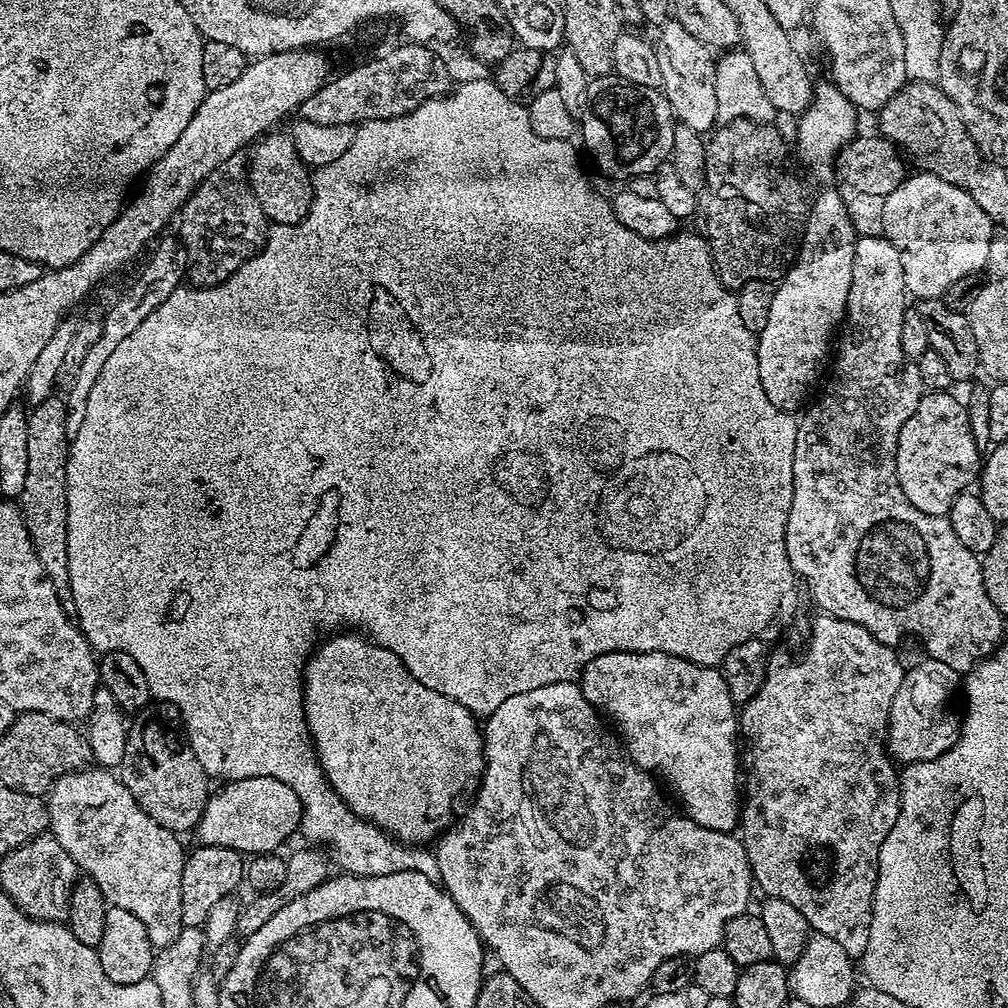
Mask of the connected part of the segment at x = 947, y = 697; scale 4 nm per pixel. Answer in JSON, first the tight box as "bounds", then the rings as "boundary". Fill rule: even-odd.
{"bounds":[886,659,963,764],"boundary":[[[923,659],[905,671],[902,686],[892,700],[893,711],[904,710],[904,718],[889,727],[886,743],[889,755],[900,764],[937,760],[956,745],[963,731],[961,673],[938,659]]]}

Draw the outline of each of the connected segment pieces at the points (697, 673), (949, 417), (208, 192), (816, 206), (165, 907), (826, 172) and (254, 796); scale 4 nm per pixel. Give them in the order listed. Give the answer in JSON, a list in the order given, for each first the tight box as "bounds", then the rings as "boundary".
[{"bounds":[578,652,742,832],"boundary":[[[607,652],[587,664],[578,683],[596,711],[614,725],[631,760],[676,791],[684,803],[683,815],[698,822],[698,826],[706,826],[706,830],[732,832],[739,825],[742,784],[736,779],[741,779],[742,772],[738,767],[738,706],[726,690],[719,667],[703,668],[664,652]]]},{"bounds":[898,391,982,516],"boundary":[[[929,391],[918,402],[918,410],[906,418],[902,434],[898,434],[898,482],[902,486],[902,494],[906,494],[906,498],[910,498],[910,506],[918,506],[922,514],[947,516],[950,506],[954,506],[954,498],[969,491],[977,483],[981,471],[982,452],[980,456],[967,410],[952,400],[950,393]]]},{"bounds":[178,154,265,288],"boundary":[[[240,154],[226,158],[222,166],[213,170],[192,191],[192,196],[178,213],[178,240],[188,247],[188,252],[192,252],[192,276],[200,280],[200,288],[212,288],[212,280],[220,280],[220,276],[232,279],[247,260],[265,251],[265,224],[264,220],[260,220],[261,208],[248,181],[248,164]]]},{"bounds":[756,188,858,414],"boundary":[[[832,188],[818,193],[816,200],[814,196],[808,209],[808,224],[804,228],[804,238],[798,253],[796,276],[785,275],[775,285],[769,320],[766,322],[766,328],[759,332],[756,341],[758,378],[762,378],[762,390],[766,390],[766,398],[770,398],[770,402],[774,402],[778,410],[792,414],[797,411],[795,408],[803,409],[808,391],[815,386],[824,363],[827,360],[829,363],[828,347],[832,344],[832,335],[835,332],[837,335],[846,316],[848,295],[852,285],[852,259],[857,239],[858,235],[848,213],[848,200],[840,197]]]},{"bounds":[46,766,186,949],"boundary":[[[89,766],[79,772],[68,772],[64,776],[59,776],[52,783],[51,789],[46,796],[50,832],[61,843],[63,849],[70,854],[70,857],[77,864],[79,871],[101,888],[107,903],[113,908],[130,910],[130,914],[134,914],[134,918],[138,918],[138,922],[142,922],[146,926],[146,934],[150,938],[153,949],[166,948],[175,939],[179,938],[179,932],[186,927],[182,918],[182,870],[184,869],[186,859],[186,848],[180,845],[180,840],[176,837],[179,835],[173,829],[162,826],[149,812],[142,810],[142,806],[138,806],[134,794],[130,794],[130,790],[126,790],[126,786],[120,781],[119,775],[115,771],[107,772],[104,768],[96,767]]]},{"bounds":[794,82,858,180],"boundary":[[[831,82],[825,84],[817,83],[812,93],[812,102],[804,112],[798,116],[800,125],[796,128],[796,144],[794,140],[794,152],[800,155],[800,160],[817,176],[820,180],[832,180],[834,176],[834,165],[836,157],[853,139],[858,136],[856,130],[856,115],[858,109],[856,105],[852,104],[850,98],[846,98],[846,94],[842,94],[842,90],[837,88]]]},{"bounds":[196,778,304,854],"boundary":[[[274,778],[233,779],[225,788],[211,793],[196,825],[201,845],[222,846],[241,854],[272,854],[292,835],[297,835],[304,818],[298,794]]]}]

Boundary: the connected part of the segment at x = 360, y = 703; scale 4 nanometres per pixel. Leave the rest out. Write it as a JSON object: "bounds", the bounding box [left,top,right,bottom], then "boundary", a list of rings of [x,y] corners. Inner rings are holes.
{"bounds":[304,630,484,846],"boundary":[[[348,630],[343,634],[336,634],[325,639],[308,657],[308,663],[304,665],[304,717],[308,723],[308,734],[312,738],[312,746],[316,749],[317,758],[320,759],[324,777],[328,779],[332,789],[342,798],[342,802],[346,802],[346,806],[351,812],[364,820],[372,821],[383,832],[395,836],[401,844],[409,846],[431,845],[437,837],[447,832],[453,823],[452,807],[455,806],[456,799],[468,787],[471,789],[483,773],[484,734],[481,721],[470,710],[466,710],[466,706],[438,694],[438,690],[430,690],[430,686],[422,686],[422,682],[418,682],[414,678],[414,674],[410,674],[410,670],[406,670],[406,666],[398,658],[398,654],[394,654],[389,648],[383,648],[382,645],[373,642],[367,635],[355,636],[354,633],[355,631]]]}

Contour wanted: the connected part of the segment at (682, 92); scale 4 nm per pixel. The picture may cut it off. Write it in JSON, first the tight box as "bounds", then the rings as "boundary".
{"bounds":[654,20,718,134],"boundary":[[[675,20],[659,27],[654,50],[662,74],[662,91],[681,125],[699,134],[708,134],[717,127],[718,100],[716,98],[717,59],[715,53],[700,39]]]}

